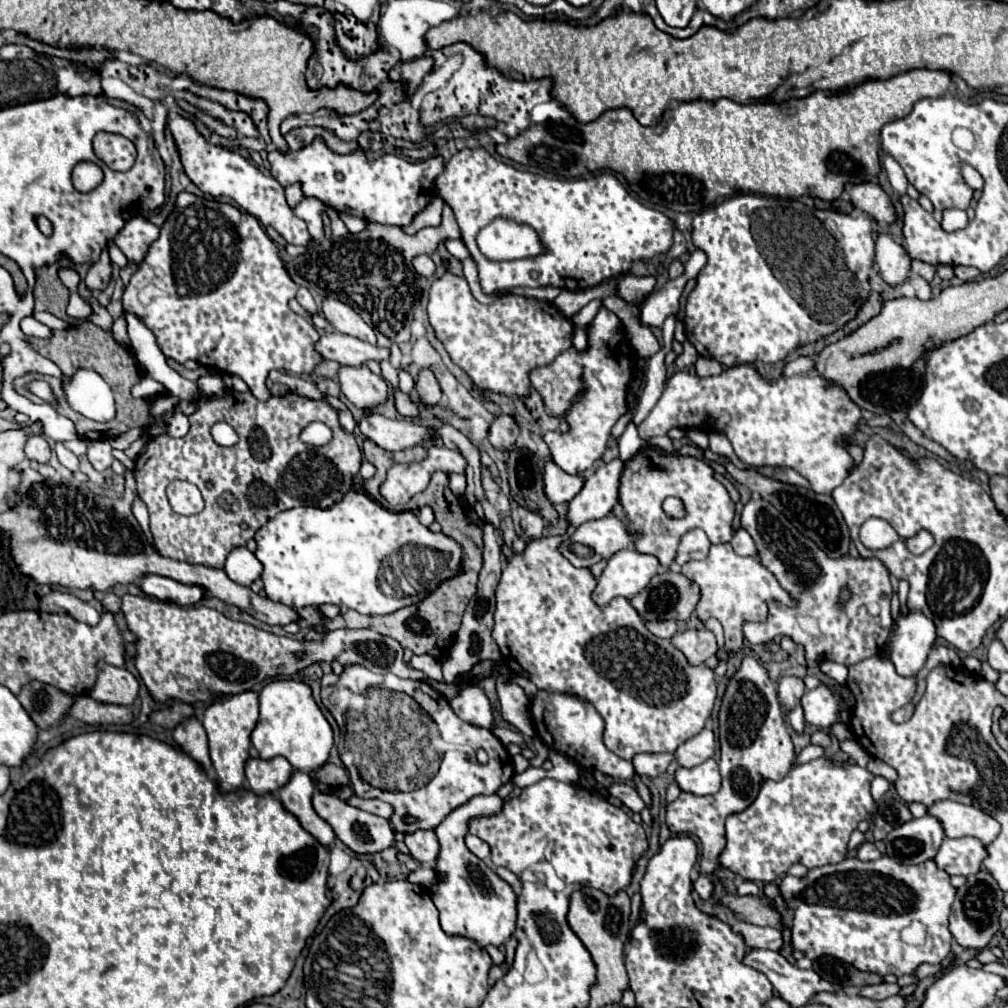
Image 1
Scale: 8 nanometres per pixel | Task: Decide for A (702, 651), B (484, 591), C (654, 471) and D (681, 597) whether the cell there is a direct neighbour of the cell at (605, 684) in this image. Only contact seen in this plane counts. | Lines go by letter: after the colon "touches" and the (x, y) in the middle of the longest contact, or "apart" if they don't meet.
A: touches (684, 655)
B: touches (493, 613)
C: touches (619, 483)
D: touches (636, 611)

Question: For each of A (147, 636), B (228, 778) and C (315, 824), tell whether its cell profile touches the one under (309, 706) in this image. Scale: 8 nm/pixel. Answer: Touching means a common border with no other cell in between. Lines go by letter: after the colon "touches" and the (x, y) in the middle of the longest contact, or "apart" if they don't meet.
A: touches (281, 678)
B: touches (257, 719)
C: touches (303, 772)

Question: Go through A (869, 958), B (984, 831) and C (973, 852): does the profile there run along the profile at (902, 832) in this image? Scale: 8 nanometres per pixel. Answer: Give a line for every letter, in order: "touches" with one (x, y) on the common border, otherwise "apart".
A: touches (904, 863)
B: touches (940, 822)
C: touches (939, 848)

